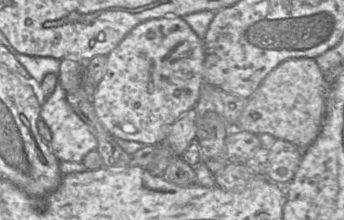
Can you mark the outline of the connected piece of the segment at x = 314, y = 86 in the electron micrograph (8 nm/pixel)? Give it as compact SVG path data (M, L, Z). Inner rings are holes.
M292 58L281 62L246 99L242 115L231 130L270 134L307 149L318 137L326 112L327 89L316 59Z

